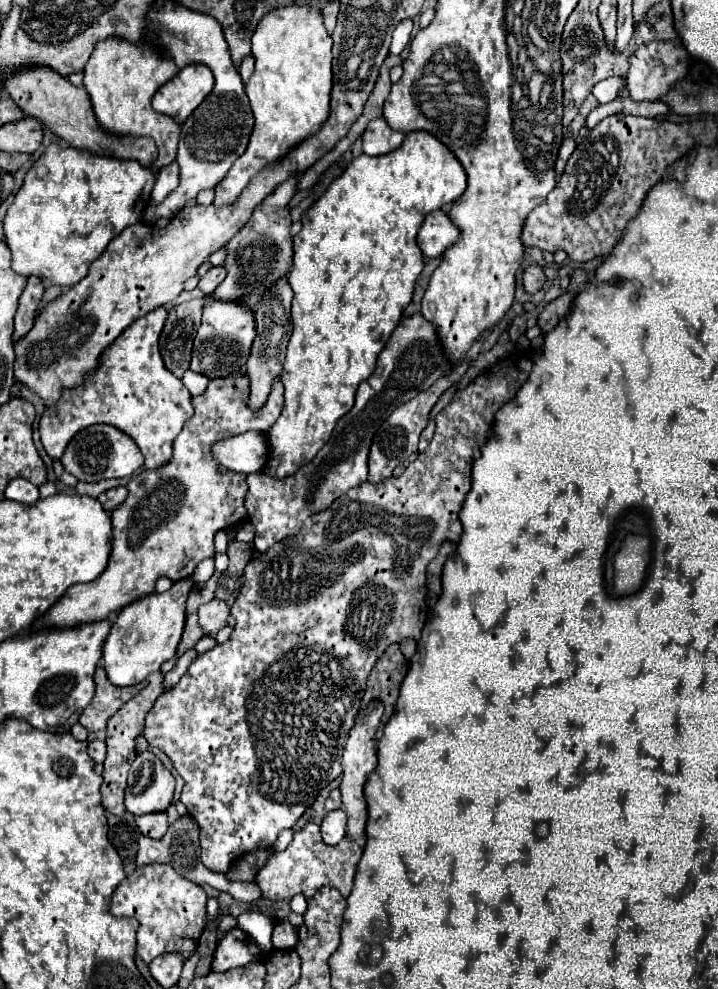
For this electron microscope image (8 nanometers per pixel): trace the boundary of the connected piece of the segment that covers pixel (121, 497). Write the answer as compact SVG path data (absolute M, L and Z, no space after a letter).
M118 486L118 488L112 488L112 490L102 492L98 496L98 500L100 500L100 504L102 504L102 508L106 512L112 512L116 506L120 506L126 500L126 494L128 494L126 492L126 486Z

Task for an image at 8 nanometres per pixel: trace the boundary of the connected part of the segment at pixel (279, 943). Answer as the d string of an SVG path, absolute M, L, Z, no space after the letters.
M278 920L276 922L276 930L274 930L274 948L276 950L288 950L294 948L298 942L298 934L296 928L288 922L288 920Z

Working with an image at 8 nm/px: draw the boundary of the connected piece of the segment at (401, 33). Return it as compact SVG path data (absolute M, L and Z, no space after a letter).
M406 20L404 24L400 24L394 30L394 38L392 38L392 44L390 44L390 54L396 54L398 56L404 50L404 46L410 40L410 32L412 32L412 20Z

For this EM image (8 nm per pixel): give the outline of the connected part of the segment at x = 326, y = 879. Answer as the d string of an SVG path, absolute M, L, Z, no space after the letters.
M314 824L310 826L295 832L290 846L284 852L274 854L262 866L260 874L256 874L256 884L262 890L262 898L290 900L294 894L304 894L308 898L308 896L314 896L316 890L322 886L334 886L344 898L350 894L352 880L356 874L356 864L360 862L360 856L362 856L360 844L352 844L348 838L344 838L336 846L326 846L322 842L320 830Z

